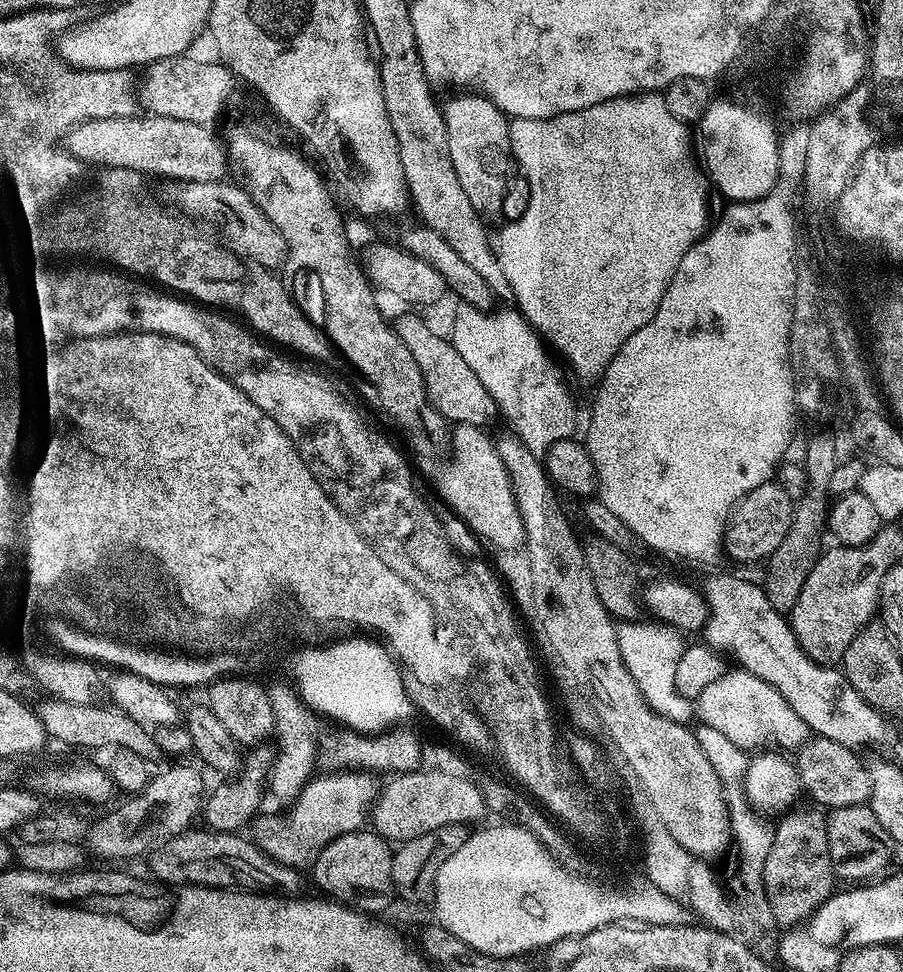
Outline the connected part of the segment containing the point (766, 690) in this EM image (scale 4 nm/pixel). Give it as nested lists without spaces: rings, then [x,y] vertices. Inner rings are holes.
[[[743,670],[725,671],[718,682],[710,682],[706,695],[699,701],[700,716],[705,725],[730,738],[734,746],[745,750],[798,750],[810,738],[806,722],[782,698],[774,686],[762,682],[754,674]]]

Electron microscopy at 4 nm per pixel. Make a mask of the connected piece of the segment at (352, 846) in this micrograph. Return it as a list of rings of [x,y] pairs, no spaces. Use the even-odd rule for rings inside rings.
[[[375,830],[342,834],[334,838],[334,842],[330,842],[326,850],[322,850],[322,854],[318,854],[318,858],[312,863],[310,875],[313,882],[325,892],[325,897],[335,898],[340,902],[352,902],[355,896],[391,893],[393,851],[393,845]]]

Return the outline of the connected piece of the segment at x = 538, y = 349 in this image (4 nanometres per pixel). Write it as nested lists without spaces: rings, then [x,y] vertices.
[[[463,302],[455,306],[457,308],[452,316],[452,332],[450,331],[454,350],[458,350],[458,354],[462,354],[462,358],[470,365],[470,370],[478,374],[478,379],[482,381],[487,392],[495,398],[501,415],[510,419],[513,435],[522,441],[530,454],[543,459],[550,446],[558,441],[569,440],[576,434],[578,420],[574,400],[560,378],[555,362],[548,357],[549,349],[545,341],[519,311],[504,310],[501,316],[496,316],[495,313],[483,312]]]

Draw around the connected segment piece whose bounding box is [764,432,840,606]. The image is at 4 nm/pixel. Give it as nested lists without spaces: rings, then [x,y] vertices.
[[[818,432],[812,435],[806,444],[804,460],[806,488],[793,505],[792,522],[785,538],[766,562],[769,572],[766,582],[764,581],[764,589],[772,602],[778,606],[790,606],[797,600],[797,596],[805,584],[805,578],[808,577],[808,571],[816,564],[822,551],[820,540],[826,528],[832,489],[830,477],[834,474],[840,461],[835,438],[828,432]]]

